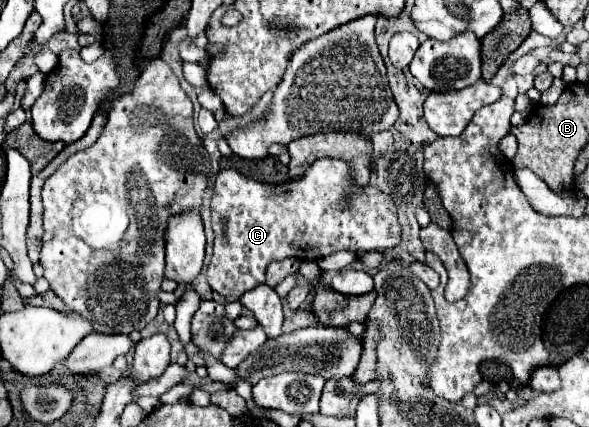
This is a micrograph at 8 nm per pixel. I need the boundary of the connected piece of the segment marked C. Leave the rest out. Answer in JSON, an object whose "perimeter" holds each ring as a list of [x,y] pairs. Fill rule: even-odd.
{"perimeter":[[[316,160],[316,164],[312,164],[308,170],[306,170],[306,174],[304,174],[304,178],[300,178],[298,182],[286,182],[286,184],[280,184],[280,186],[268,186],[268,184],[262,184],[262,182],[256,182],[256,180],[252,180],[252,178],[246,178],[246,176],[242,176],[238,170],[232,170],[232,168],[228,168],[228,170],[220,170],[218,172],[218,176],[216,176],[216,184],[214,184],[214,198],[212,198],[212,226],[214,226],[214,234],[216,234],[216,240],[214,240],[214,256],[212,256],[212,262],[210,262],[210,266],[208,266],[208,284],[212,286],[212,290],[214,292],[218,292],[218,294],[222,294],[222,296],[242,296],[244,292],[248,292],[248,290],[254,290],[256,286],[260,286],[260,284],[264,284],[264,274],[266,274],[266,266],[272,262],[272,260],[282,260],[282,258],[300,258],[300,260],[318,260],[318,258],[324,258],[324,256],[328,256],[328,254],[332,254],[332,252],[338,252],[338,250],[354,250],[354,252],[360,252],[360,250],[364,250],[364,252],[368,252],[368,250],[378,250],[378,252],[382,252],[382,250],[388,250],[388,248],[394,248],[398,242],[400,242],[400,226],[398,226],[398,220],[396,220],[396,208],[392,206],[392,198],[390,196],[386,196],[386,194],[380,194],[380,190],[376,190],[376,188],[372,188],[372,186],[366,186],[366,188],[362,188],[362,190],[352,190],[352,194],[350,194],[350,186],[352,186],[352,180],[350,180],[350,168],[348,168],[348,164],[344,162],[344,160]],[[350,194],[350,200],[348,200],[348,204],[342,208],[342,198],[344,196],[348,196]]]}

